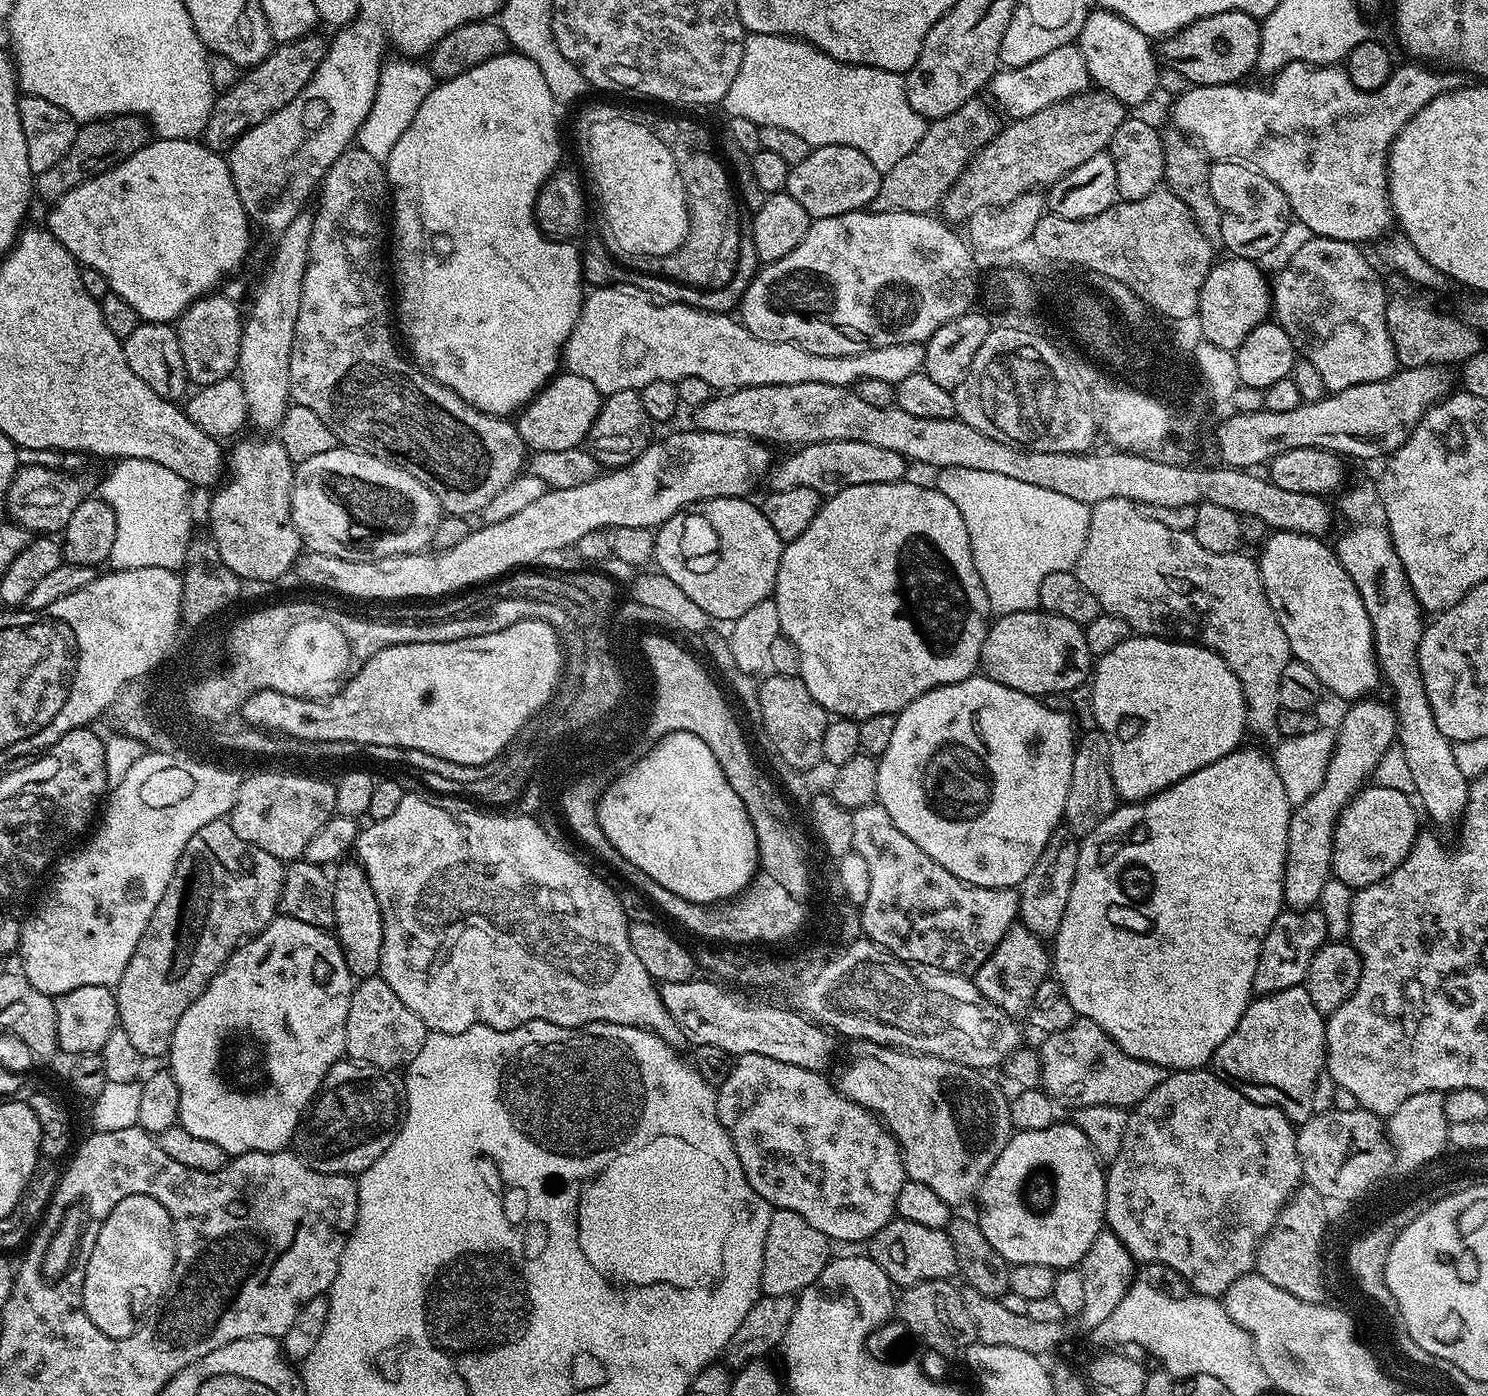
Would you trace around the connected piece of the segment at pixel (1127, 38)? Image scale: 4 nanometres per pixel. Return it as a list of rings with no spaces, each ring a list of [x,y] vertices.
[[[1089,12],[1078,37],[1078,47],[1086,62],[1089,81],[1099,91],[1110,93],[1129,109],[1136,108],[1139,104],[1146,103],[1152,95],[1157,95],[1160,68],[1153,41],[1130,26],[1126,18],[1116,12]]]

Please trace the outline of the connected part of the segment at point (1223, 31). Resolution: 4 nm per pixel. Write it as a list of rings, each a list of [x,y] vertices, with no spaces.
[[[1245,12],[1210,14],[1181,32],[1163,37],[1158,44],[1158,56],[1167,67],[1181,72],[1189,85],[1234,84],[1243,81],[1243,76],[1260,63],[1260,26],[1257,17]]]

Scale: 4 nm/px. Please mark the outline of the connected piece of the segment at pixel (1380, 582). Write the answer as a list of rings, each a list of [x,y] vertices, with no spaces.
[[[1360,480],[1353,488],[1347,488],[1339,493],[1338,512],[1344,515],[1348,525],[1334,543],[1334,551],[1338,562],[1342,562],[1342,570],[1350,574],[1350,582],[1354,582],[1362,598],[1362,606],[1366,606],[1380,675],[1396,695],[1396,739],[1406,754],[1406,766],[1410,766],[1410,778],[1414,778],[1419,807],[1428,811],[1434,823],[1444,828],[1451,824],[1456,826],[1464,819],[1470,782],[1454,759],[1453,741],[1438,730],[1438,722],[1426,698],[1420,669],[1420,643],[1426,620],[1406,578],[1402,558],[1398,558],[1398,550],[1392,545],[1381,489],[1368,480]]]

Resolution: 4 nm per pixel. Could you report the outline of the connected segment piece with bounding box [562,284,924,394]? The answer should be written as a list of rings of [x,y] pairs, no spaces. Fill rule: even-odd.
[[[611,284],[605,288],[592,288],[585,295],[574,330],[564,344],[562,364],[567,371],[594,382],[601,394],[618,390],[639,390],[646,386],[646,382],[675,382],[682,378],[702,378],[710,382],[714,390],[749,388],[763,384],[798,386],[798,382],[826,382],[826,386],[846,388],[855,386],[862,380],[890,382],[895,386],[902,382],[902,378],[910,378],[910,374],[923,369],[924,344],[878,346],[878,350],[862,350],[849,356],[810,354],[810,350],[794,343],[766,342],[750,334],[750,330],[746,330],[739,319],[731,315],[699,312],[685,304],[657,302],[642,290],[638,290],[638,286]]]

